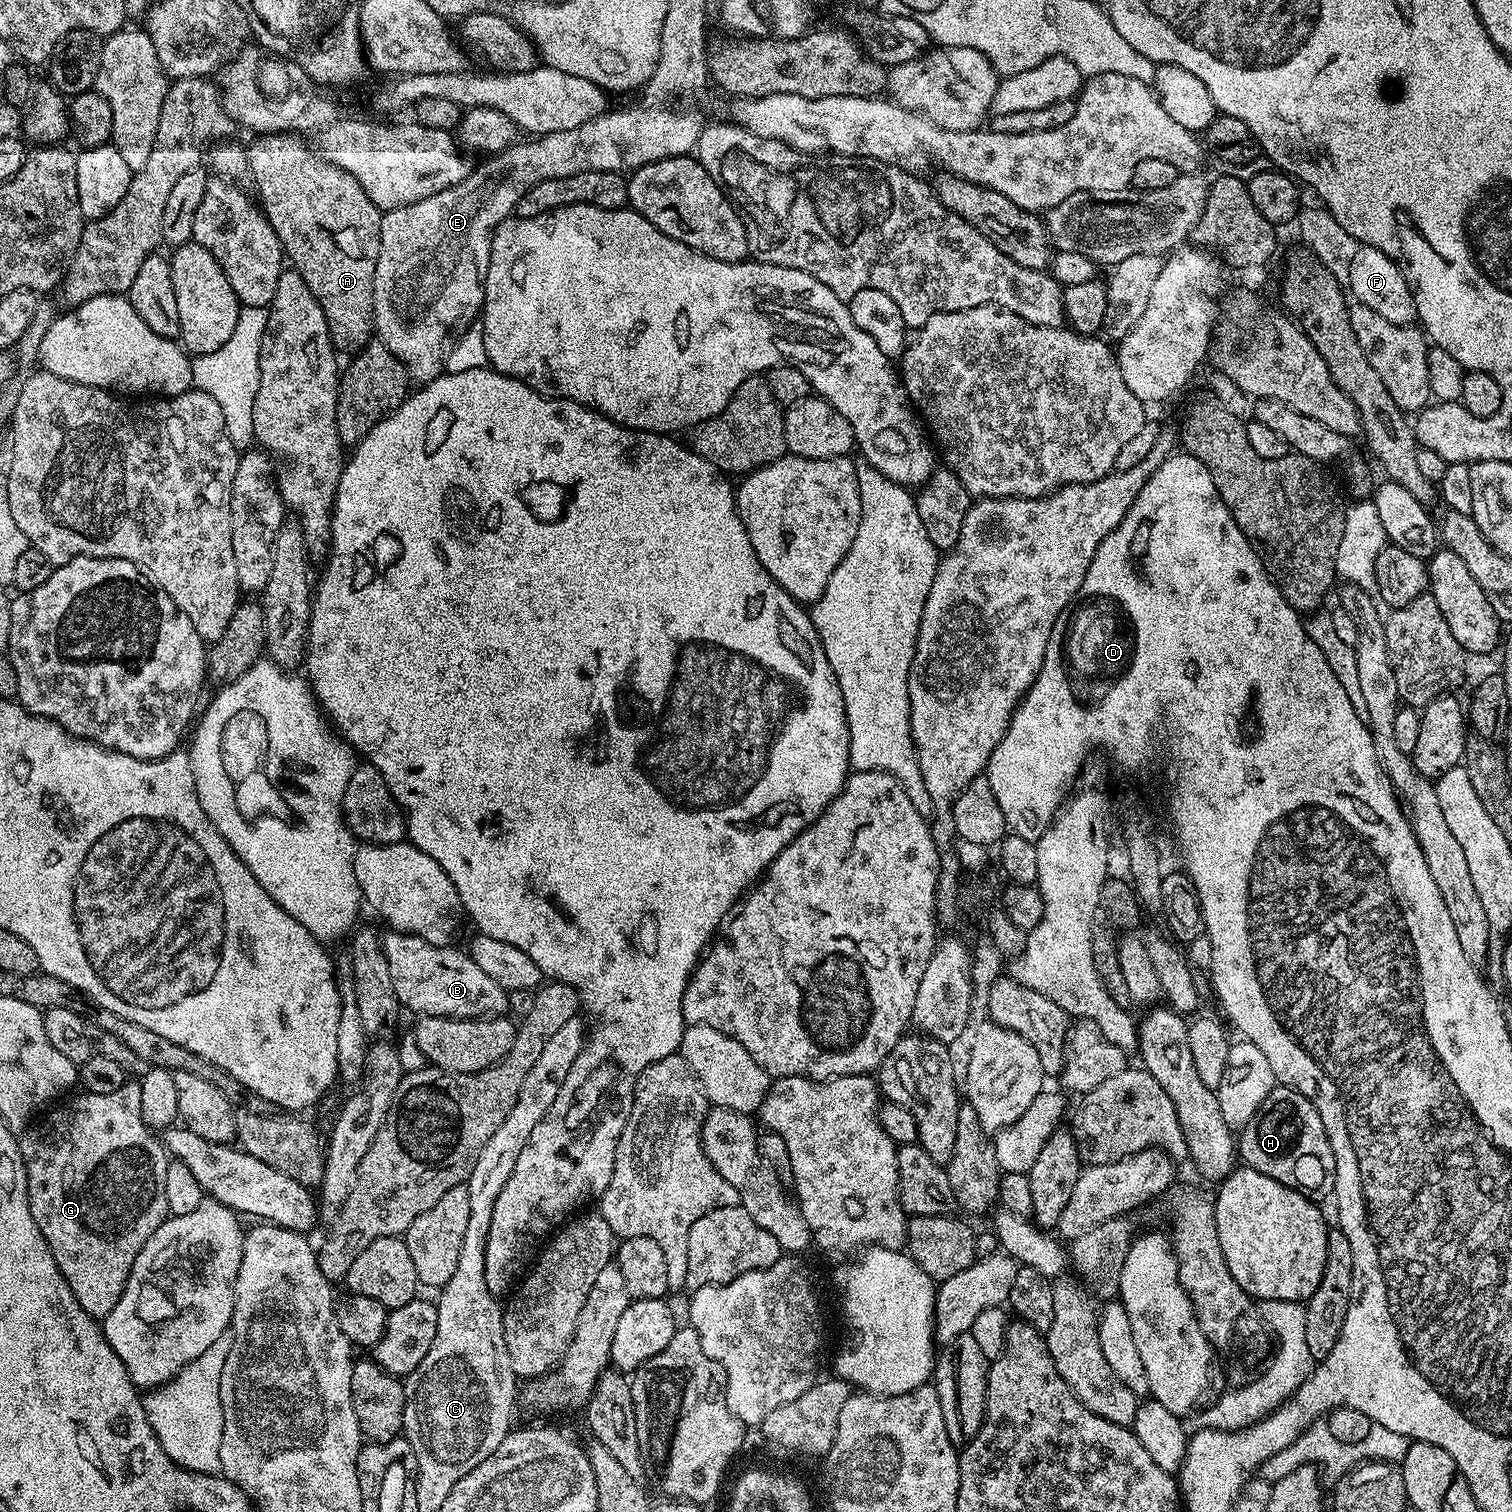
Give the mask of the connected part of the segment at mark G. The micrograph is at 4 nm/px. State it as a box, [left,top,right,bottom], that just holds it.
[18,1082,170,1318]

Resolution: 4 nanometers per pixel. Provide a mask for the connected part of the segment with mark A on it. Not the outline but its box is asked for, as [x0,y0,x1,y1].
[247,130,381,354]

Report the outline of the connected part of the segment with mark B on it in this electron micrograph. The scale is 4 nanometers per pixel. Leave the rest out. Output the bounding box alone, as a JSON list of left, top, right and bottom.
[382,930,509,1020]

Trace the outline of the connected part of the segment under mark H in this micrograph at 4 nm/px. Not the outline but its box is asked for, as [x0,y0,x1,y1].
[1238,1086,1336,1202]

